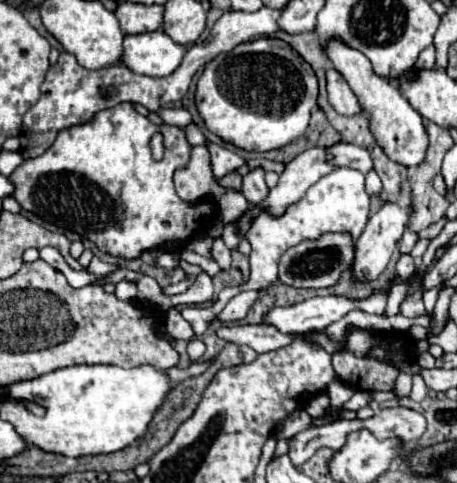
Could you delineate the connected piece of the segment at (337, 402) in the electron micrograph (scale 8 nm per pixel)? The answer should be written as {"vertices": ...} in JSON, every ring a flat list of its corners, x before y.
{"vertices":[[332,380,332,382,328,384,328,396,330,396,330,404,332,404,332,408,342,406,346,400,350,400,352,394,354,394,354,390,348,388,346,384,342,384,340,380]]}

